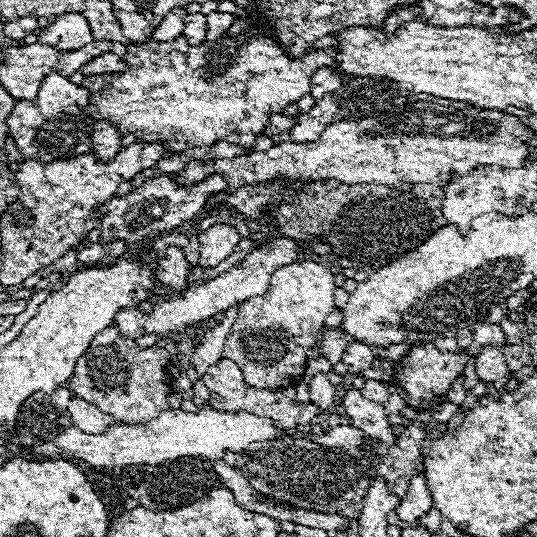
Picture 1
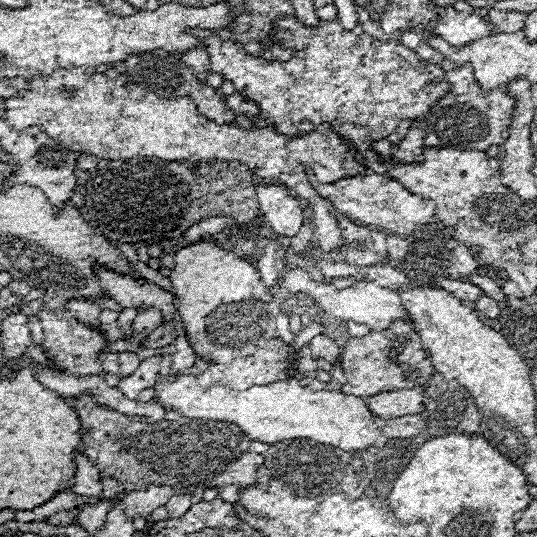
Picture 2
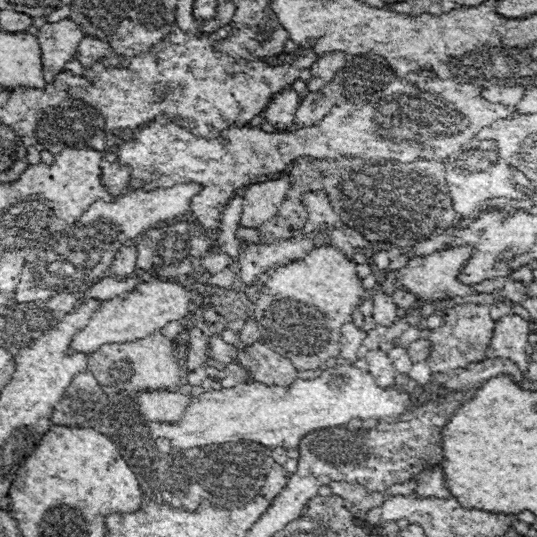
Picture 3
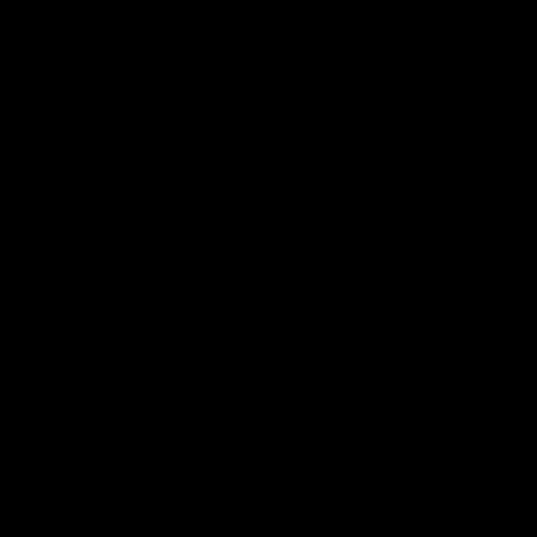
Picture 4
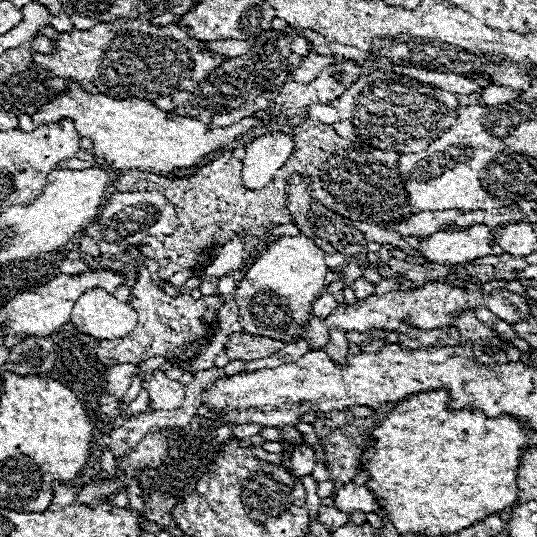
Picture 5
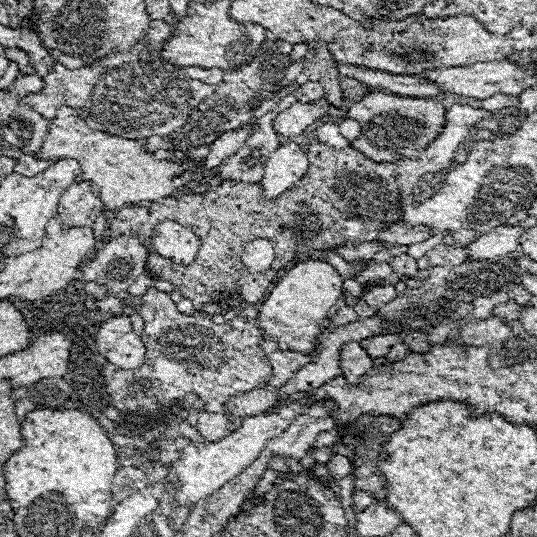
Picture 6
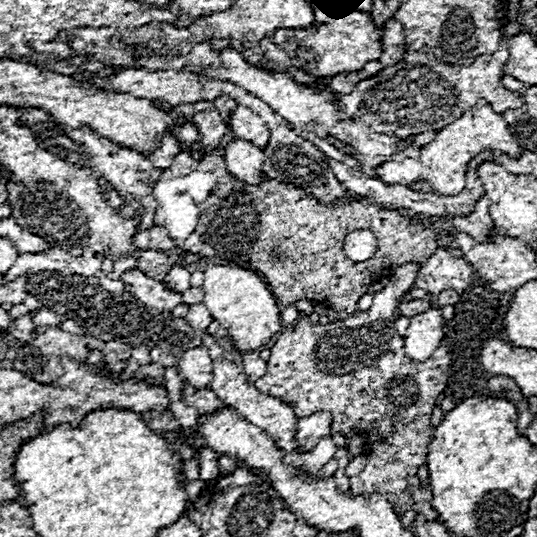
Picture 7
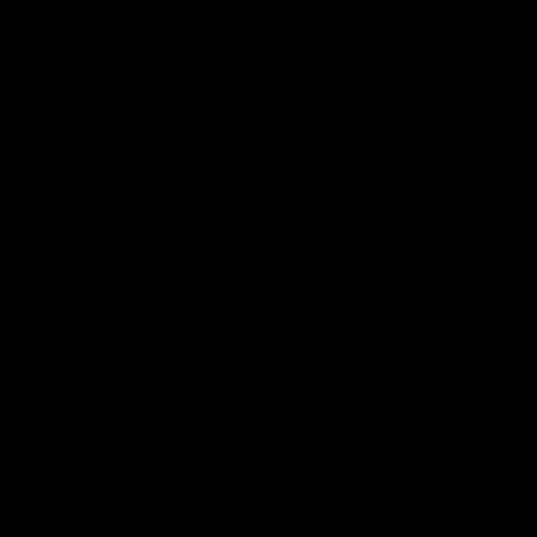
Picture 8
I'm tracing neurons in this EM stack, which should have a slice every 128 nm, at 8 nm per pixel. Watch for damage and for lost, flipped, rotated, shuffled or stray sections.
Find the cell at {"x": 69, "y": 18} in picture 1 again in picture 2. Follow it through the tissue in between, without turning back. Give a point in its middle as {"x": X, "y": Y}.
{"x": 458, "y": 29}

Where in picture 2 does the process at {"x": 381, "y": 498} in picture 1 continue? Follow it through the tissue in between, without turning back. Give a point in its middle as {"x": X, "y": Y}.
{"x": 116, "y": 535}

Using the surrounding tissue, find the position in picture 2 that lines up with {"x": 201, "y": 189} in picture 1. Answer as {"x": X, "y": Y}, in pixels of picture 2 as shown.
{"x": 305, "y": 168}

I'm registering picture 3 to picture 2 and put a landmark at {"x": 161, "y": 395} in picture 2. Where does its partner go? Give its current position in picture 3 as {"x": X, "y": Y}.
{"x": 375, "y": 395}

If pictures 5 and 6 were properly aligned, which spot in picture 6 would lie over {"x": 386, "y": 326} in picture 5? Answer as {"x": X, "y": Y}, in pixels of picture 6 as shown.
{"x": 410, "y": 337}

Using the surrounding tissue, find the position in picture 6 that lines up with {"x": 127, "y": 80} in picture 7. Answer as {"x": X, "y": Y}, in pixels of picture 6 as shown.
{"x": 406, "y": 74}

